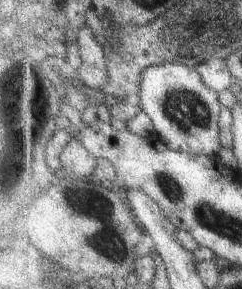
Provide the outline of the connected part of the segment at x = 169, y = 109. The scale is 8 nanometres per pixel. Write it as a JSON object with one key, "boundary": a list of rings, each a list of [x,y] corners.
{"boundary":[[[162,63],[150,67],[143,72],[141,93],[137,103],[150,116],[158,136],[162,142],[177,151],[186,151],[195,155],[218,156],[222,150],[221,112],[224,106],[220,102],[220,94],[211,89],[203,80],[198,68],[184,63]]]}

